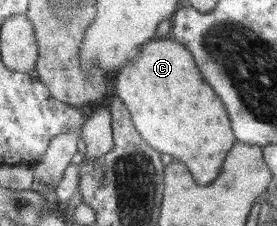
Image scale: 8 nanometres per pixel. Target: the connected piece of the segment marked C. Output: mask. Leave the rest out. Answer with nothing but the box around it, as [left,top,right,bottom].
[116,38,237,186]

